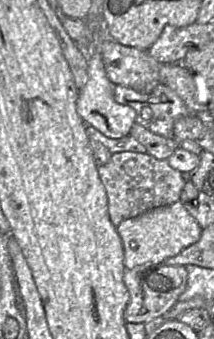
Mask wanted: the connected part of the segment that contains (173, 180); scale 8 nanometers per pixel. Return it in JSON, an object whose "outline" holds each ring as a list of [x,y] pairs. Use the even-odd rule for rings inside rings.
{"outline":[[[114,153],[108,163],[98,166],[99,177],[108,197],[109,217],[114,226],[155,208],[180,200],[189,176],[173,169],[167,160],[158,160],[147,153]]]}

